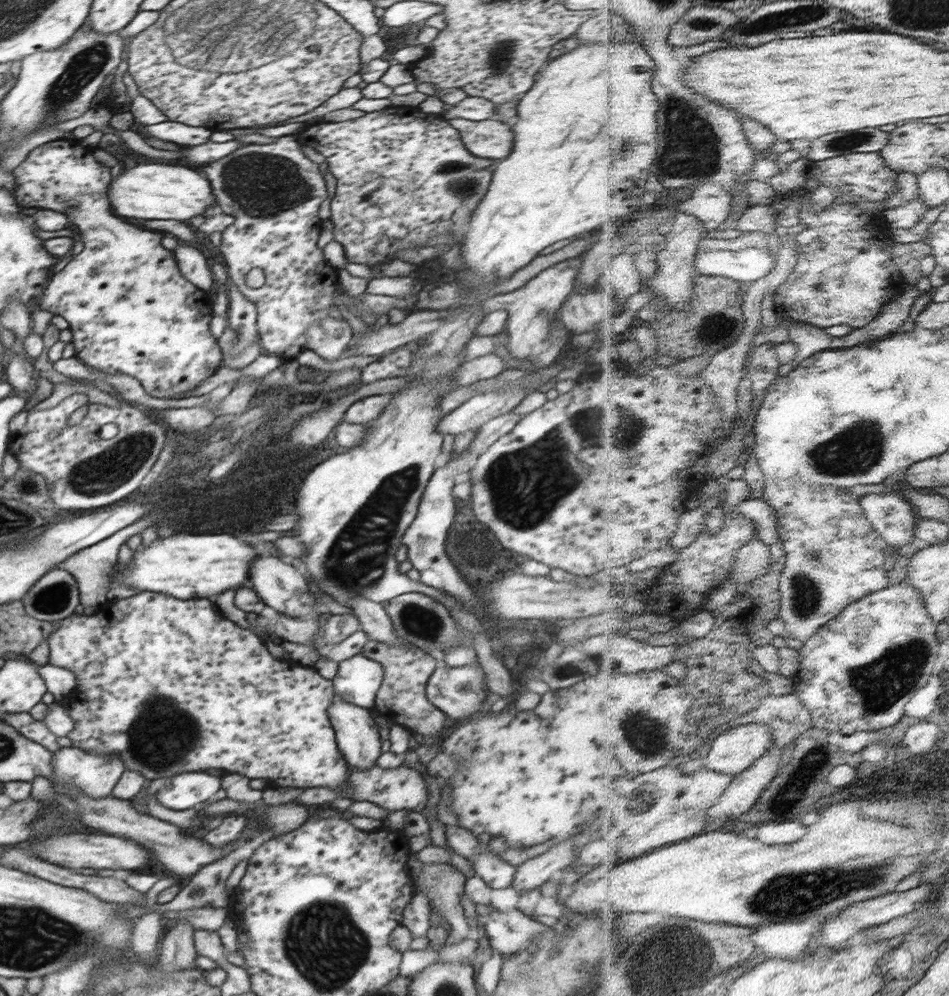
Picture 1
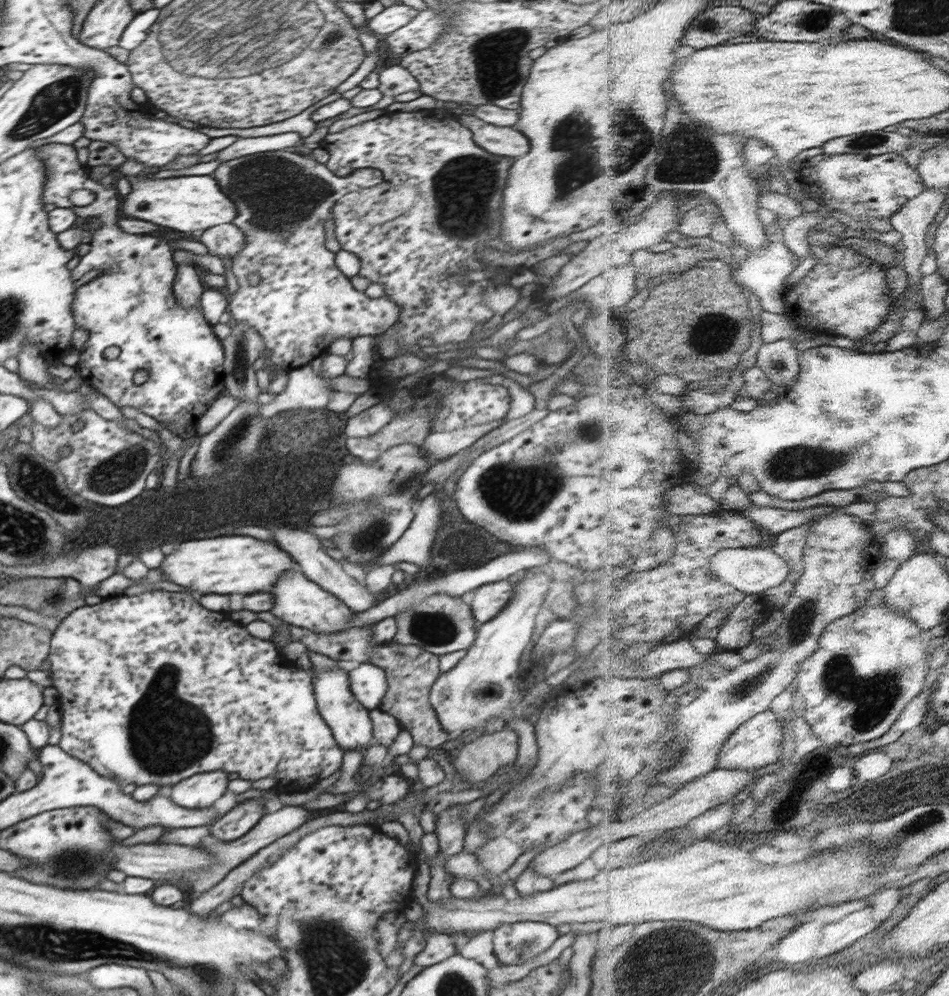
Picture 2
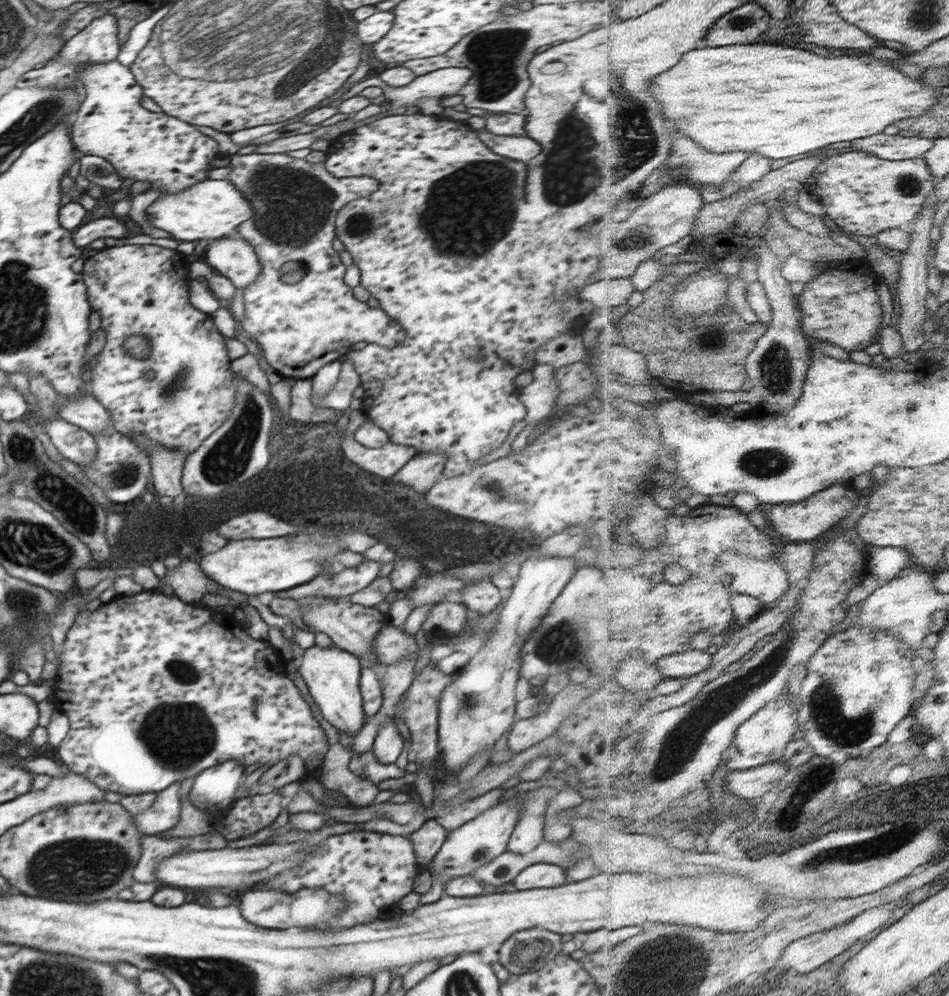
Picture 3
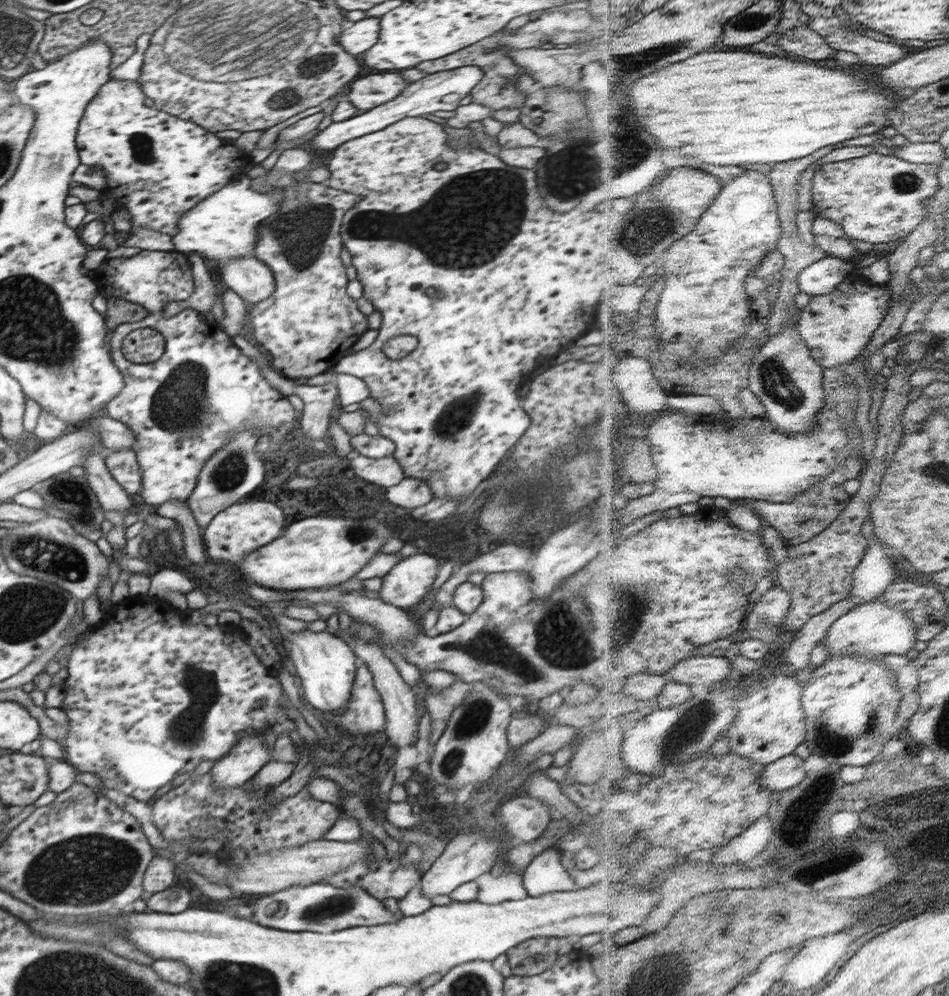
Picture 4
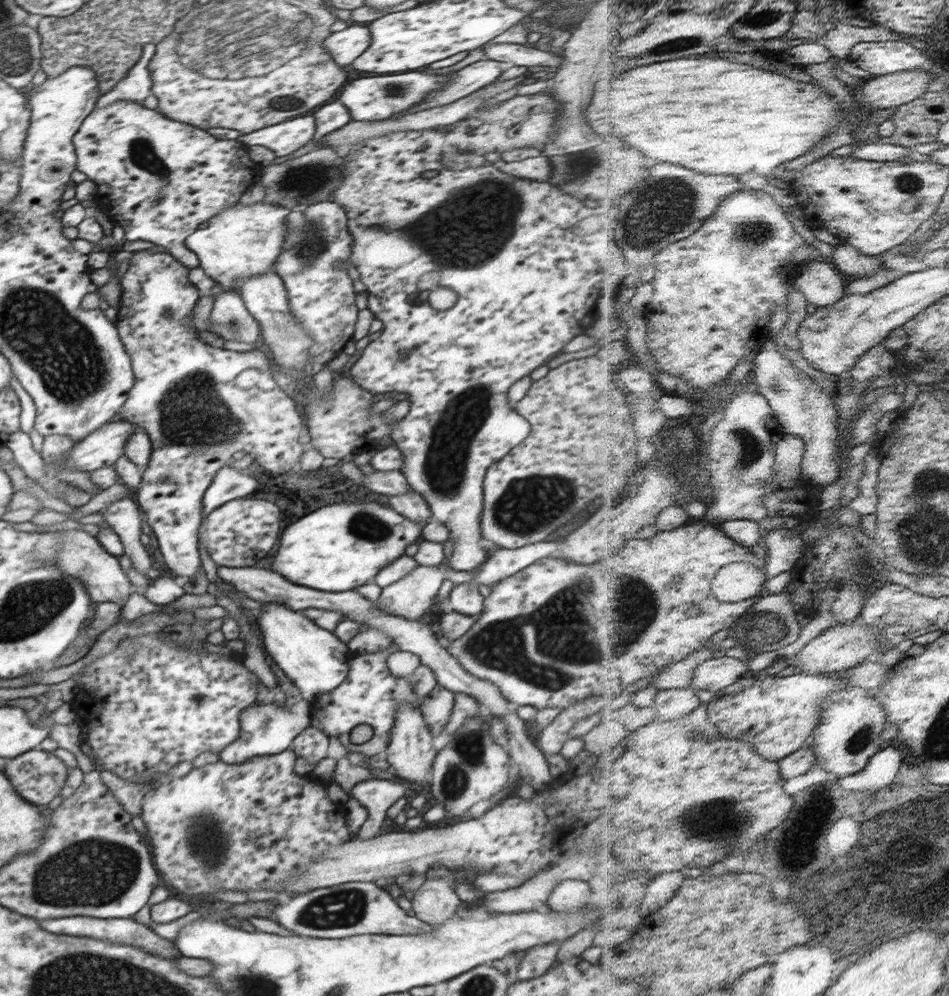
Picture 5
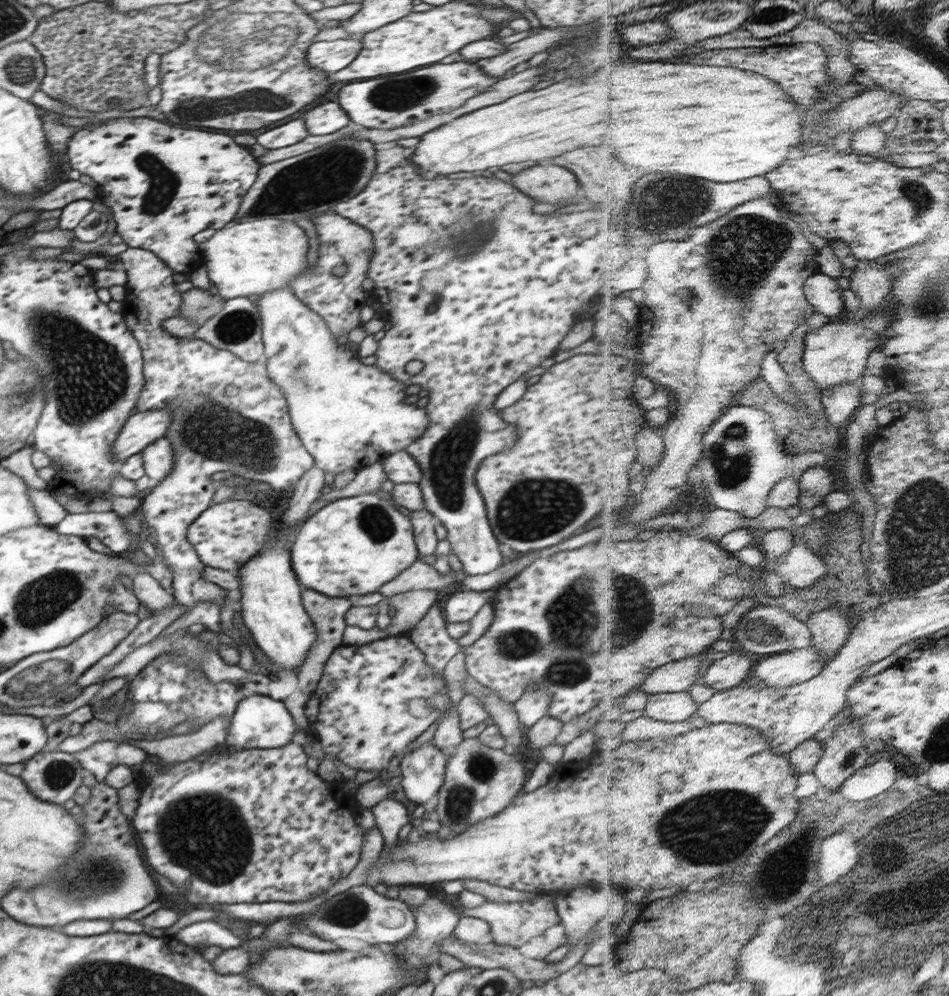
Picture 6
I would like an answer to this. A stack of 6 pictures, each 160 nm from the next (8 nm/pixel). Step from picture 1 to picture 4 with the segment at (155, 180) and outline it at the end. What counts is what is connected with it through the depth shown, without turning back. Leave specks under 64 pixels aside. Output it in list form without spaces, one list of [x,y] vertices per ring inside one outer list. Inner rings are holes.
[[[240,174],[212,196],[185,212],[178,221],[176,236],[172,236],[175,250],[182,253],[203,254],[208,260],[222,263],[231,258],[253,255],[259,236],[259,224],[284,205],[284,191],[260,193],[250,189],[252,179]]]

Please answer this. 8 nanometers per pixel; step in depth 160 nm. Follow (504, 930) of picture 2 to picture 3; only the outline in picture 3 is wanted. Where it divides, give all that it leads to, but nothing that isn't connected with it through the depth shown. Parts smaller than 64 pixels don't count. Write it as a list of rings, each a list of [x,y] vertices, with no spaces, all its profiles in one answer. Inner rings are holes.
[[[538,927],[526,928],[501,944],[498,962],[512,975],[536,971],[554,960],[560,953],[564,939],[563,935]]]

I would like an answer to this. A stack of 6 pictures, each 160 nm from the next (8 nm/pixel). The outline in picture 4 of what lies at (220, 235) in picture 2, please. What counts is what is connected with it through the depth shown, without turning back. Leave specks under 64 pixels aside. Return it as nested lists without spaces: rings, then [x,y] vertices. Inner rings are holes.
[[[253,255],[231,258],[220,263],[220,269],[224,284],[249,305],[266,300],[275,291],[270,268]]]

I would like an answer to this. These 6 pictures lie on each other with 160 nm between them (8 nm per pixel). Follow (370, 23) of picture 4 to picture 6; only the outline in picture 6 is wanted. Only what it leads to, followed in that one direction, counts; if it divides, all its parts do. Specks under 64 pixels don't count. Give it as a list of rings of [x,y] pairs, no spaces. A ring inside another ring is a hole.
[[[358,39],[318,41],[306,47],[306,62],[316,71],[336,73],[349,66],[361,50],[362,41]]]

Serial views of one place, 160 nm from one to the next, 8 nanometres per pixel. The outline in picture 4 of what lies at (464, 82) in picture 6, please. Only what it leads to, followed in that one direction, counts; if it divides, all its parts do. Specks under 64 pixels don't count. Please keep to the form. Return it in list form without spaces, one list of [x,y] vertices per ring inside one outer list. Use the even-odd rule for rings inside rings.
[[[388,71],[386,74],[376,74],[352,84],[350,92],[344,98],[359,110],[368,111],[394,100],[409,85],[401,74]]]

